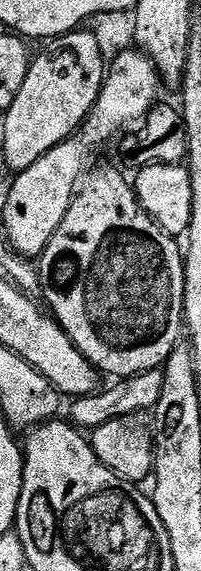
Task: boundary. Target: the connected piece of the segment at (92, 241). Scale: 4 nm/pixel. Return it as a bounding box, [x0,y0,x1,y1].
[39,168,185,378]

